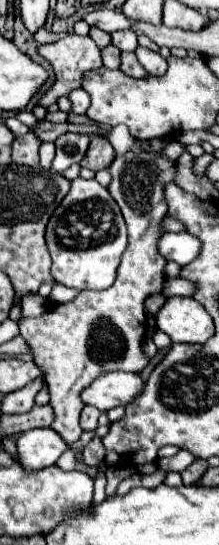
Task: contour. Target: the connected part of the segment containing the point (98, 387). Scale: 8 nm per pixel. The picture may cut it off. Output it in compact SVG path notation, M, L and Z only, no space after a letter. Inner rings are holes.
M106 373L100 375L88 389L82 393L82 401L86 405L94 405L100 411L108 411L112 407L128 405L140 391L144 389L144 381L138 373Z

